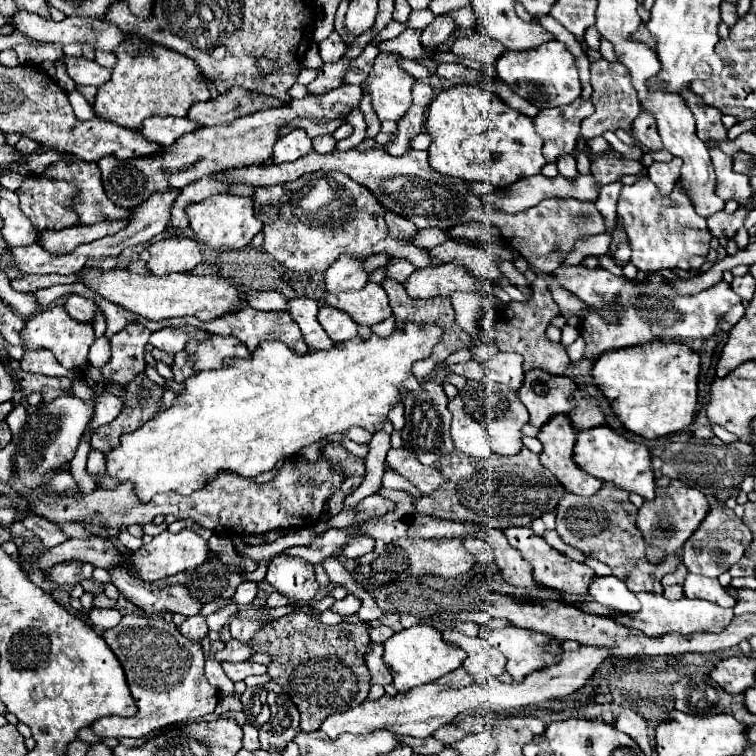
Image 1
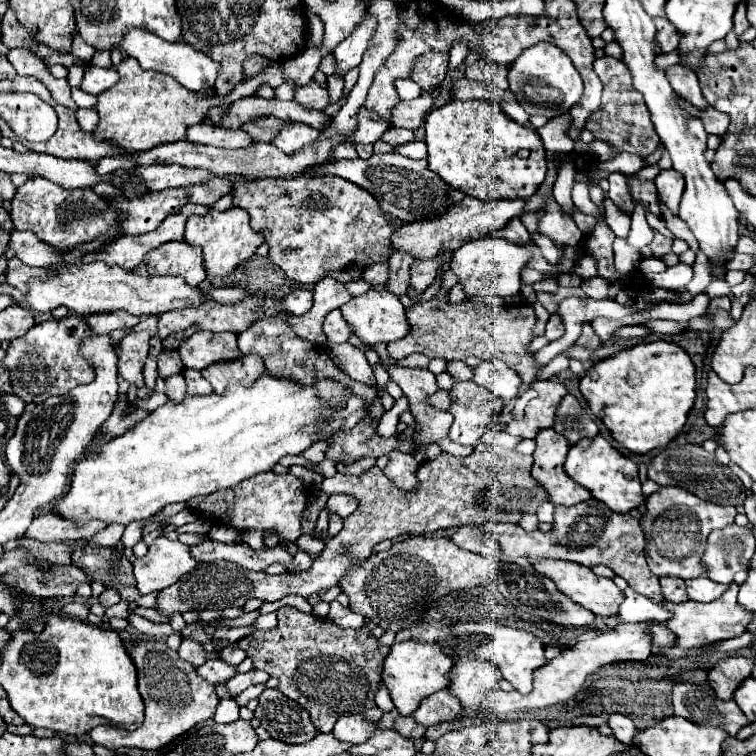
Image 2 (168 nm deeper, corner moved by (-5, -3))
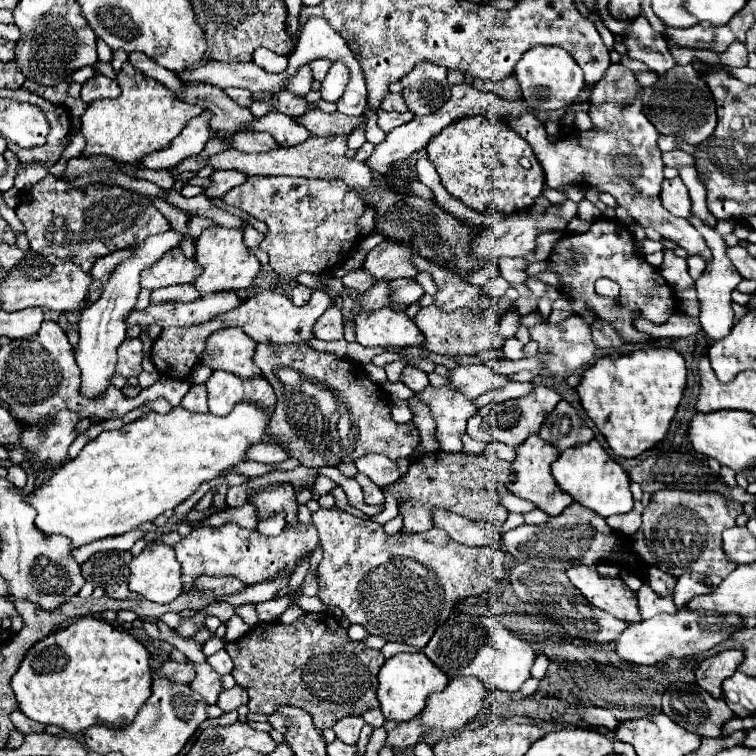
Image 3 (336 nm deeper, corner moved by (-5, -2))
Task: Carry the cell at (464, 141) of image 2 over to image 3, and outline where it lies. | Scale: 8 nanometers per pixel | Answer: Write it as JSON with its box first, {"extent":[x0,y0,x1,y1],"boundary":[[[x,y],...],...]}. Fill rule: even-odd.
{"extent":[426,115,544,215],"boundary":[[[484,115],[454,121],[440,135],[430,139],[426,153],[436,167],[444,189],[478,213],[510,215],[532,207],[542,195],[544,171],[532,147],[506,123],[486,119]],[[522,157],[532,163],[530,169],[520,165]]]}

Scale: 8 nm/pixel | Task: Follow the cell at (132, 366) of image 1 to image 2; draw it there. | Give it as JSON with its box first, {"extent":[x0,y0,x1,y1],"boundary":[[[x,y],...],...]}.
{"extent":[118,332,150,386],"boundary":[[[130,332],[120,342],[120,358],[118,358],[118,372],[124,380],[132,386],[144,386],[144,360],[150,350],[150,332]]]}

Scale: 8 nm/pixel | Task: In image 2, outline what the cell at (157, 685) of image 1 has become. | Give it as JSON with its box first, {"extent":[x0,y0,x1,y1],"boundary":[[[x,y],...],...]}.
{"extent":[88,640,220,750],"boundary":[[[138,640],[130,650],[130,658],[138,672],[138,692],[144,698],[146,718],[134,732],[126,732],[108,724],[96,726],[88,734],[92,742],[112,750],[124,746],[140,750],[160,750],[176,736],[190,730],[194,724],[214,718],[216,706],[220,702],[216,690],[208,684],[208,680],[198,676],[196,668],[190,662],[180,660],[178,652],[170,650],[164,640]]]}

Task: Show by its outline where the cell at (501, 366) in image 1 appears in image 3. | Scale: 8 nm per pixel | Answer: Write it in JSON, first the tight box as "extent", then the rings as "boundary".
{"extent":[448,363,508,399],"boundary":[[[482,363],[456,367],[450,371],[450,377],[448,377],[448,385],[460,391],[462,395],[466,395],[468,399],[476,399],[486,391],[500,389],[506,383],[508,383],[506,377],[494,373],[488,365],[482,365]]]}

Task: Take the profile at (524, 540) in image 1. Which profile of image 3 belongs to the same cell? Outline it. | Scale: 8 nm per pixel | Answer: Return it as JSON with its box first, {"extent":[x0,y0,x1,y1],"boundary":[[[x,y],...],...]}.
{"extent":[568,567,642,623],"boundary":[[[570,567],[568,579],[582,591],[590,605],[626,623],[642,621],[636,593],[620,577],[600,577],[590,567]]]}

